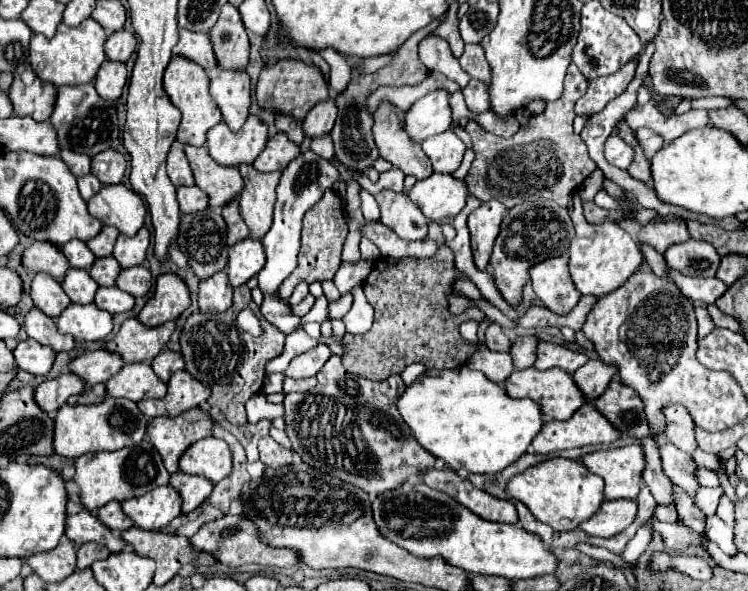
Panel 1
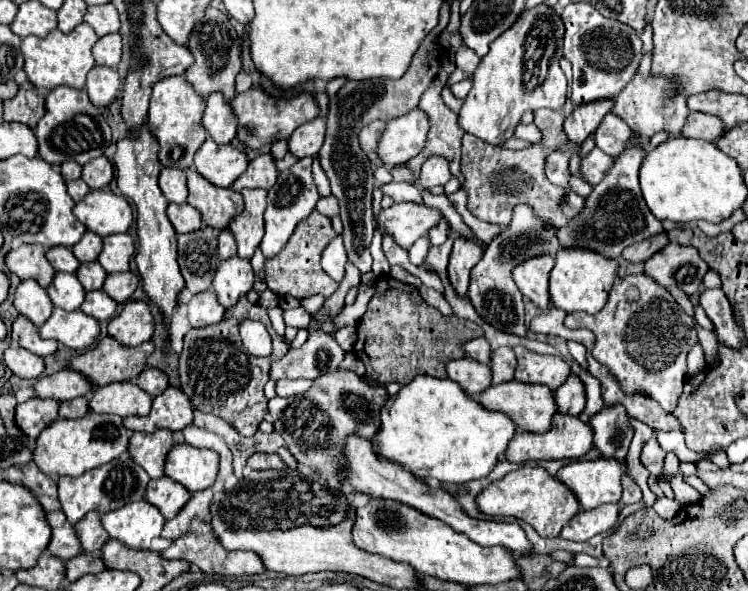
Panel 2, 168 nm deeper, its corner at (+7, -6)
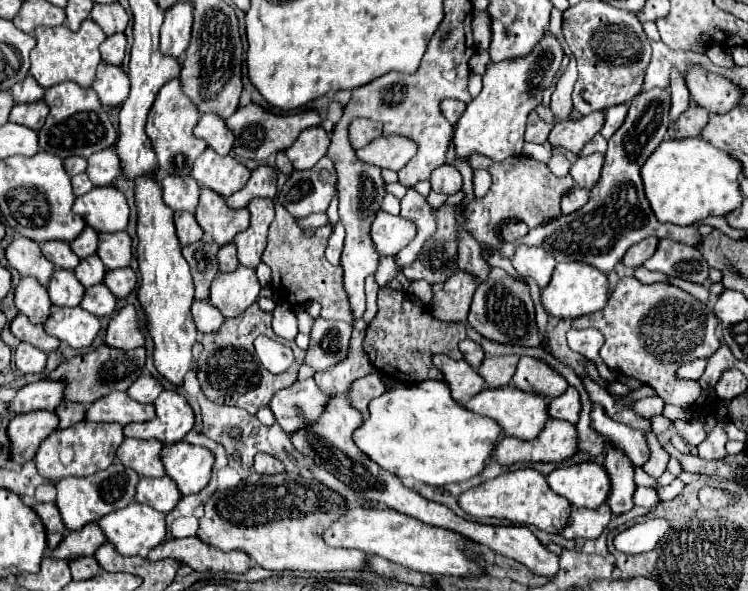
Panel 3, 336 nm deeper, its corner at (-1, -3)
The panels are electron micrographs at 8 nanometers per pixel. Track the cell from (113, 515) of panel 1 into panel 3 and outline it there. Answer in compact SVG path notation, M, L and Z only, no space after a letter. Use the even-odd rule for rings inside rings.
M96 522L86 524L86 528L78 530L78 532L68 532L62 540L62 544L58 544L58 548L54 548L54 552L50 552L52 558L58 560L74 560L80 556L94 556L94 552L106 542L104 534L100 532L100 526Z

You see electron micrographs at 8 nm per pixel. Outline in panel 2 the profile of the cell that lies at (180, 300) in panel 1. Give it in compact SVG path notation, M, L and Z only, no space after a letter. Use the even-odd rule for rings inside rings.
M146 301L126 303L122 313L110 321L108 333L130 347L150 341L154 335L154 317L150 313L150 305Z

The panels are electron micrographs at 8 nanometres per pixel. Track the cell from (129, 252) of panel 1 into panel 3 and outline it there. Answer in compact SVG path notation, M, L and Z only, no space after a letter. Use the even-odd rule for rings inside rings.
M128 232L100 234L96 254L108 270L128 266L130 258L132 258L132 240L130 240Z

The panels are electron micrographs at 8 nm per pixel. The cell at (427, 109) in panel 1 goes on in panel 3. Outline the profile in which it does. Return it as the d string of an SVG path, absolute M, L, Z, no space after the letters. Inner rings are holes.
M380 136L366 148L356 150L358 160L398 172L416 154L416 144L404 136Z

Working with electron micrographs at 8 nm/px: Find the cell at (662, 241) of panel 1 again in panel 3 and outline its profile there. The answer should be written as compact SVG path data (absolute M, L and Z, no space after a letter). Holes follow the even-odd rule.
M654 236L644 238L642 242L638 242L638 244L634 244L634 246L628 248L628 252L622 258L622 264L630 266L630 268L642 266L656 252L656 246L658 246L658 238L654 238Z

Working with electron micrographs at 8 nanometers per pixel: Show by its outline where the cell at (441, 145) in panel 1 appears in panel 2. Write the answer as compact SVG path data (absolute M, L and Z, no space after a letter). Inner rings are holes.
M432 155L424 161L422 165L422 173L418 179L418 187L434 187L434 185L446 185L450 181L450 163L446 157L440 155Z

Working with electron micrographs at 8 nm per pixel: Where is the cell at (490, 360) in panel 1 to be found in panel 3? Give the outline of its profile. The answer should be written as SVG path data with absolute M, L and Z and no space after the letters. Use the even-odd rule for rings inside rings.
M434 356L432 364L442 370L444 382L448 384L452 398L458 404L464 404L466 400L470 400L474 394L478 394L482 388L486 388L486 382L482 380L482 376L472 370L464 360L452 360L448 356Z

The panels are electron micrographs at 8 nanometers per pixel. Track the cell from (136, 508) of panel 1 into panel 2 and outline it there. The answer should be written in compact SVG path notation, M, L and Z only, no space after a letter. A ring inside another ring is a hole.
M146 501L130 503L102 515L102 525L108 535L134 549L150 549L152 539L160 537L164 523L164 515Z

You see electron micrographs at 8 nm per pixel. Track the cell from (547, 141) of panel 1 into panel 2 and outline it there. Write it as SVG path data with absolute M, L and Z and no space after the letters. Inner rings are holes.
M566 59L560 60L560 67L568 80L567 99L562 109L538 109L534 113L534 125L542 131L542 139L530 147L524 147L520 151L508 151L500 147L490 147L488 143L482 143L482 139L474 139L474 135L464 135L462 137L462 165L460 171L462 175L476 175L468 177L464 181L464 191L468 193L468 211L476 215L482 221L496 223L496 225L508 225L512 219L512 209L518 203L526 203L536 209L536 213L550 225L554 227L564 227L568 223L566 215L562 215L560 203L564 201L564 191L556 185L552 185L546 179L544 165L546 157L556 151L562 143L568 143L566 133L562 131L564 119L572 111L571 103L571 83L572 83L572 66Z

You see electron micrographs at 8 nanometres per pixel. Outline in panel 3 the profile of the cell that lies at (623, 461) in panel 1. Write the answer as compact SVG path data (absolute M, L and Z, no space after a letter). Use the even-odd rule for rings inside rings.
M582 462L552 470L548 486L564 496L574 508L596 508L606 502L610 492L610 480L602 464Z

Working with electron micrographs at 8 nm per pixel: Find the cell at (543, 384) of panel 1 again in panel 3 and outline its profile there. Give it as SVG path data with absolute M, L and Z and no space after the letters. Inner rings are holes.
M504 386L504 388L484 388L482 392L478 392L474 398L470 398L464 408L470 408L470 412L480 412L480 416L486 416L486 418L492 418L506 436L514 436L514 438L520 438L520 440L530 440L530 438L536 438L546 420L548 420L548 410L546 410L548 402L546 398L542 396L536 396L536 394L528 394L528 392L522 392L514 386Z

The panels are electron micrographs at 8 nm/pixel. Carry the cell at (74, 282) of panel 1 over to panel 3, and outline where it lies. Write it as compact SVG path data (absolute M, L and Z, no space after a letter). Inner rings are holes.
M56 270L48 284L48 294L56 306L78 306L84 296L84 286L70 270Z

